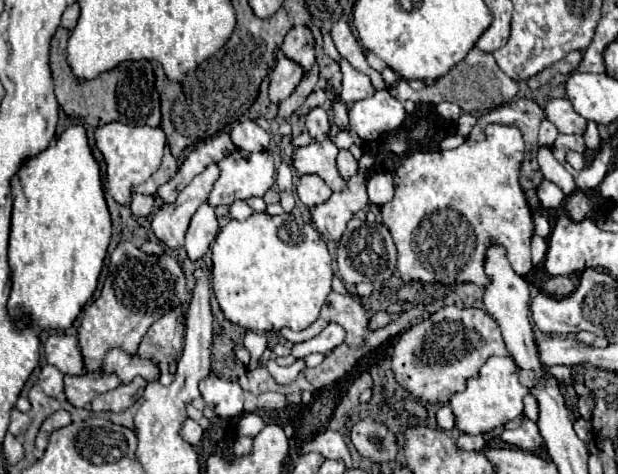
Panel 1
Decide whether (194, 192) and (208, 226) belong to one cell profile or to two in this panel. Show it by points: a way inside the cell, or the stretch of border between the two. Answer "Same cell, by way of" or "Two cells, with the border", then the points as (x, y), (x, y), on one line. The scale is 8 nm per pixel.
Two cells, with the border (183, 248), (191, 218), (199, 209), (199, 206), (207, 200)

